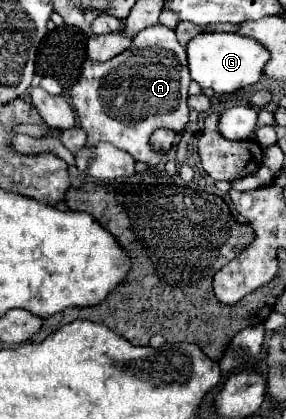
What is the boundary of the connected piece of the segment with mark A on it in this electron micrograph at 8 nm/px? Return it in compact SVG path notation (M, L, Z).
M152 25L152 27L146 27L144 31L140 31L140 35L134 37L132 45L126 51L122 51L120 55L116 55L104 63L86 59L80 79L66 91L66 95L78 113L80 127L84 127L88 133L90 145L112 143L114 147L130 153L136 161L142 161L142 163L154 167L154 165L166 161L168 155L154 153L148 139L160 127L172 129L174 133L184 131L184 127L190 119L190 109L186 105L188 83L190 83L190 71L188 71L188 61L186 61L186 47L182 47L178 43L172 29L168 29L164 25Z

